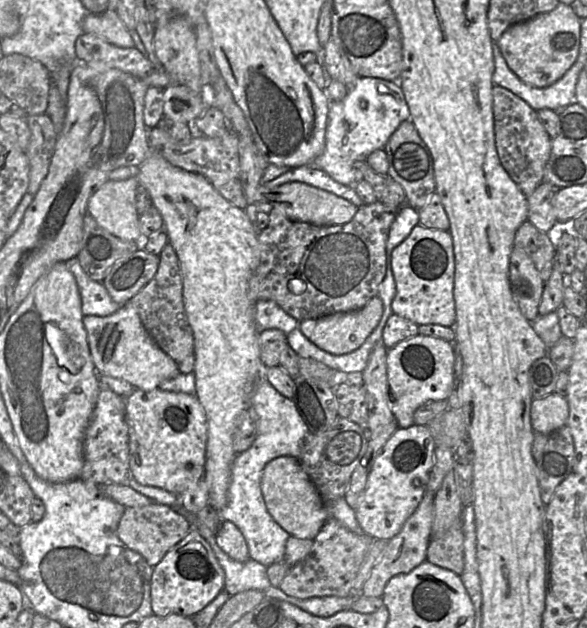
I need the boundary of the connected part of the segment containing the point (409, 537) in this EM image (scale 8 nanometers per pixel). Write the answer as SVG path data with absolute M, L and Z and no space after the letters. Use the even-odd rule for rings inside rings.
M426 491L415 512L403 525L401 531L391 540L362 587L361 594L366 597L382 597L387 583L395 576L408 574L426 561L427 548L431 539L434 519L434 494Z

